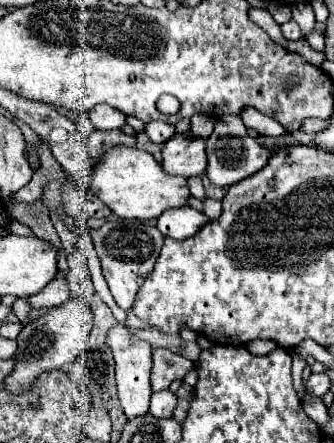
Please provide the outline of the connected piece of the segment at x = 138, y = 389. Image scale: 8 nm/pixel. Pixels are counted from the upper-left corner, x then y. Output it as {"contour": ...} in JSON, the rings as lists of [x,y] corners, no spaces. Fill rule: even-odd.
{"contour":[[[117,324],[111,334],[109,334],[109,346],[115,356],[115,374],[117,374],[117,390],[119,390],[119,400],[125,410],[125,416],[129,420],[137,416],[145,416],[149,412],[149,398],[151,398],[151,388],[149,388],[149,370],[151,370],[151,344],[135,336],[127,326]]]}

